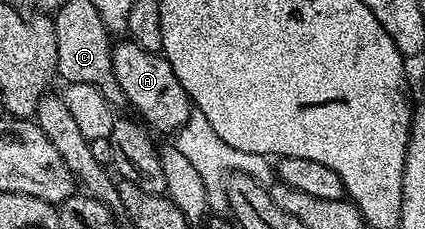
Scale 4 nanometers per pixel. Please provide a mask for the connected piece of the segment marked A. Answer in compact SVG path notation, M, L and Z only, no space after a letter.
M115 42L112 47L112 73L124 93L126 103L138 110L137 118L151 132L171 131L177 133L186 126L192 110L184 85L180 85L172 65L168 65L165 55L148 53L135 43Z

